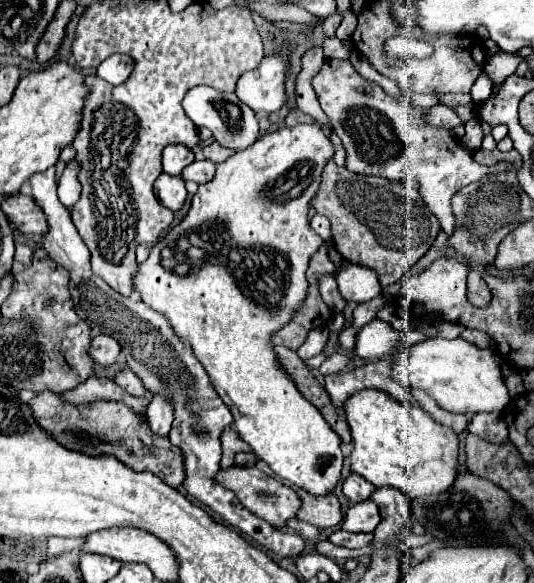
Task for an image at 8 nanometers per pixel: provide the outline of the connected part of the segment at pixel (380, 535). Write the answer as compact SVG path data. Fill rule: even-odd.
M377 488L371 494L371 500L379 506L381 522L375 528L375 542L389 542L399 536L401 528L411 526L409 500L397 488Z

